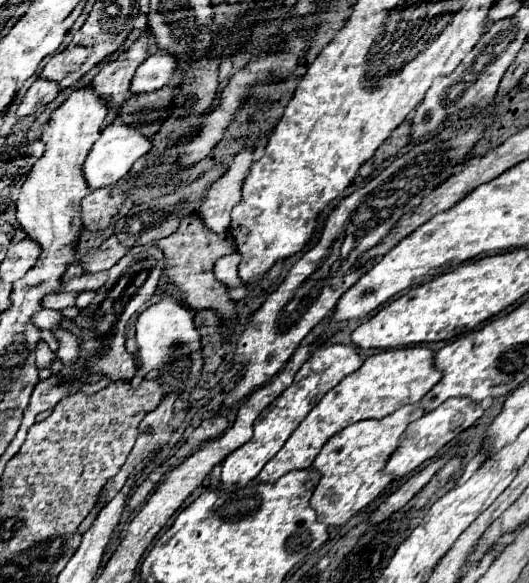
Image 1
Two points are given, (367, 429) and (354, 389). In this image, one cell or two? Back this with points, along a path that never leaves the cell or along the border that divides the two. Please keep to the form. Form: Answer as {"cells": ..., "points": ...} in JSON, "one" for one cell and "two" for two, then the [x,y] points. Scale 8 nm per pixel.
{"cells":"two","points":[[312,467],[316,456],[322,451],[325,443],[348,426],[362,420],[383,420],[386,416],[396,413],[401,407],[419,404]]}

